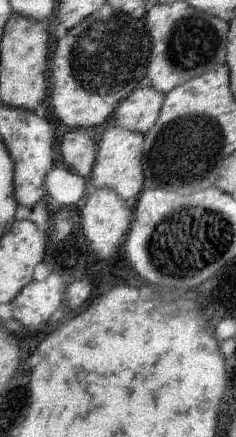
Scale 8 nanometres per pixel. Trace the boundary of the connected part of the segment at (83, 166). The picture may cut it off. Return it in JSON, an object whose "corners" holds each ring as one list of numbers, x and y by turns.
{"corners":[[74,129,68,132,62,140,60,159,75,173,90,180,98,154,96,148,94,140,86,134,86,131]]}

